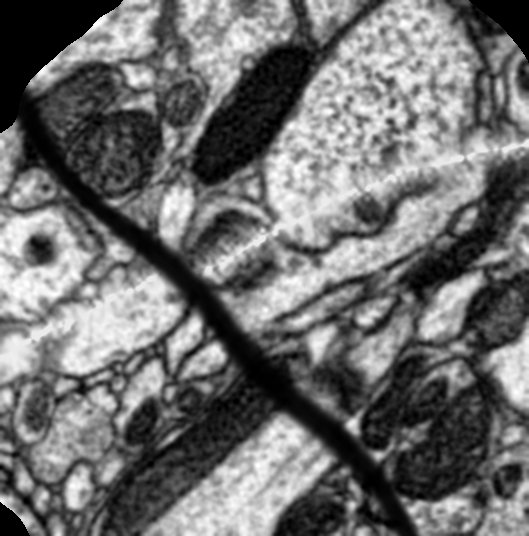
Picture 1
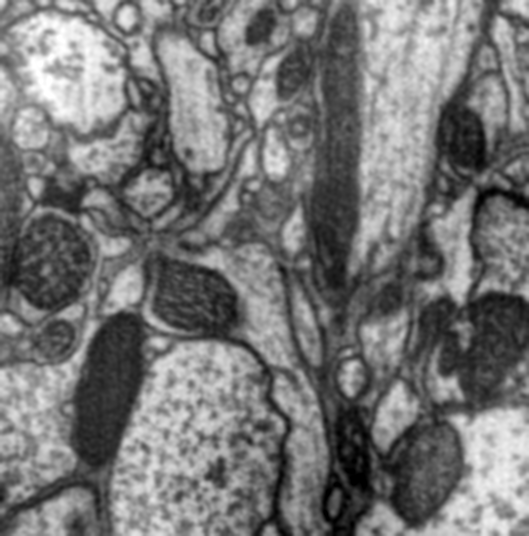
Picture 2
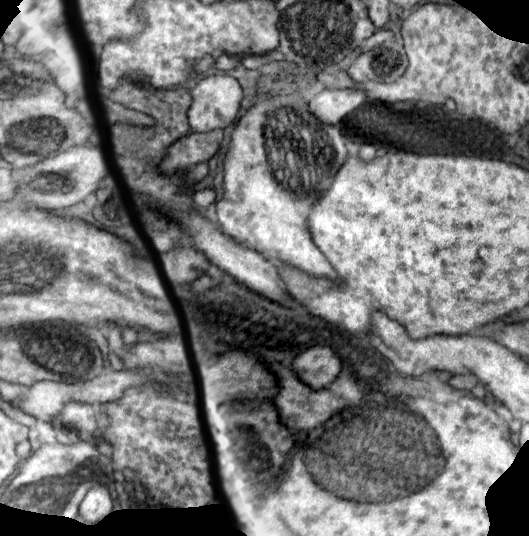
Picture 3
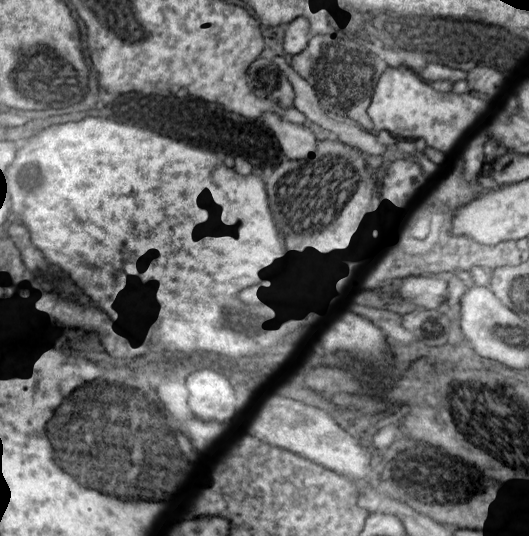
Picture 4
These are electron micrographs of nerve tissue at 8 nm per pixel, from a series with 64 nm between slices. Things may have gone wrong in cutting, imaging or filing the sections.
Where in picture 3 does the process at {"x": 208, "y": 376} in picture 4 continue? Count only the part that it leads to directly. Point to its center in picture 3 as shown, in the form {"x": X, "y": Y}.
{"x": 319, "y": 365}

